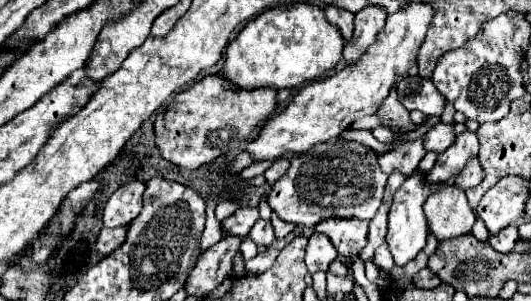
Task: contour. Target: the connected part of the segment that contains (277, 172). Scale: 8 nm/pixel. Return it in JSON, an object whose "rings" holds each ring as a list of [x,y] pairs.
{"rings":[[[280,159],[280,161],[272,163],[272,165],[266,169],[264,177],[266,177],[266,181],[268,181],[268,183],[274,183],[278,177],[282,177],[282,175],[286,173],[286,169],[288,169],[288,161]]]}

